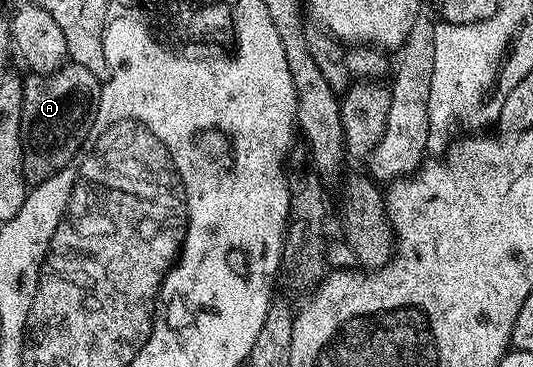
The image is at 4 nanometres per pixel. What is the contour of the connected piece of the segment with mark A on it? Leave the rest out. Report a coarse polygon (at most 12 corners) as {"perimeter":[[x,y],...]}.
{"perimeter":[[66,63],[23,80],[23,176],[34,186],[79,153],[100,77]]}

